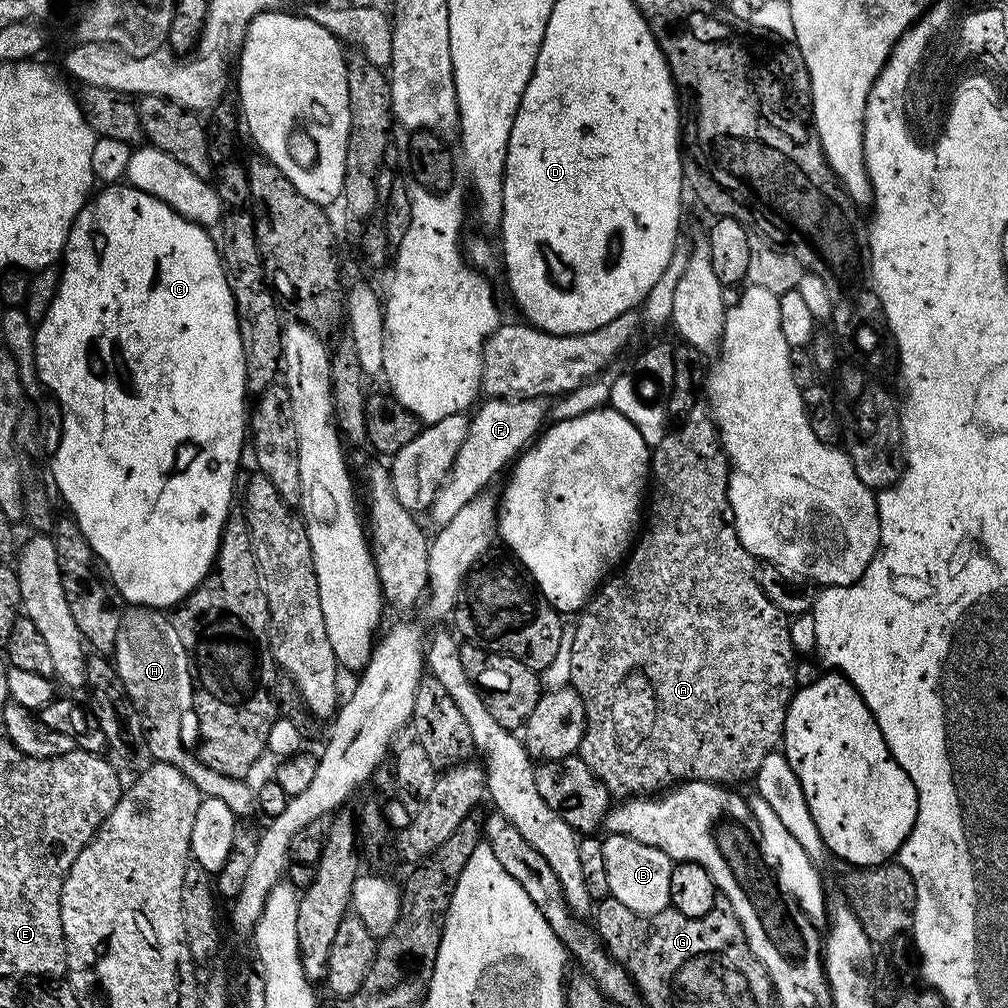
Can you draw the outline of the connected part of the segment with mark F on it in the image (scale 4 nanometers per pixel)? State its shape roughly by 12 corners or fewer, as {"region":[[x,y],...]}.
{"region":[[488,398],[432,498],[433,525],[481,495],[545,427],[543,399]]}

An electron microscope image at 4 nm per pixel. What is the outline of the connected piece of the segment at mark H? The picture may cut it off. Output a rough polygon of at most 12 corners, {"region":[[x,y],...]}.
{"region":[[125,607],[116,672],[153,761],[244,818],[249,781],[180,737],[194,708],[188,651],[159,608]]}

